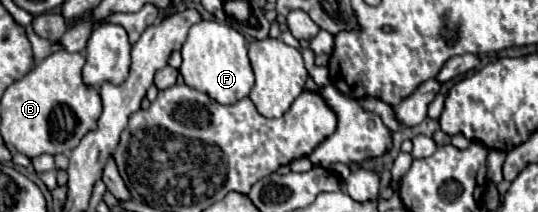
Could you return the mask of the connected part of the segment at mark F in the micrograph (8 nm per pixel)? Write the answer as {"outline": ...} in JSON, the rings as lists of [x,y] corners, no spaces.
{"outline":[[[202,20],[190,28],[188,38],[180,52],[182,52],[180,74],[190,88],[200,90],[208,94],[212,100],[216,100],[218,104],[226,104],[226,106],[250,94],[254,86],[254,72],[248,60],[246,38],[232,26],[214,20],[210,22]]]}

